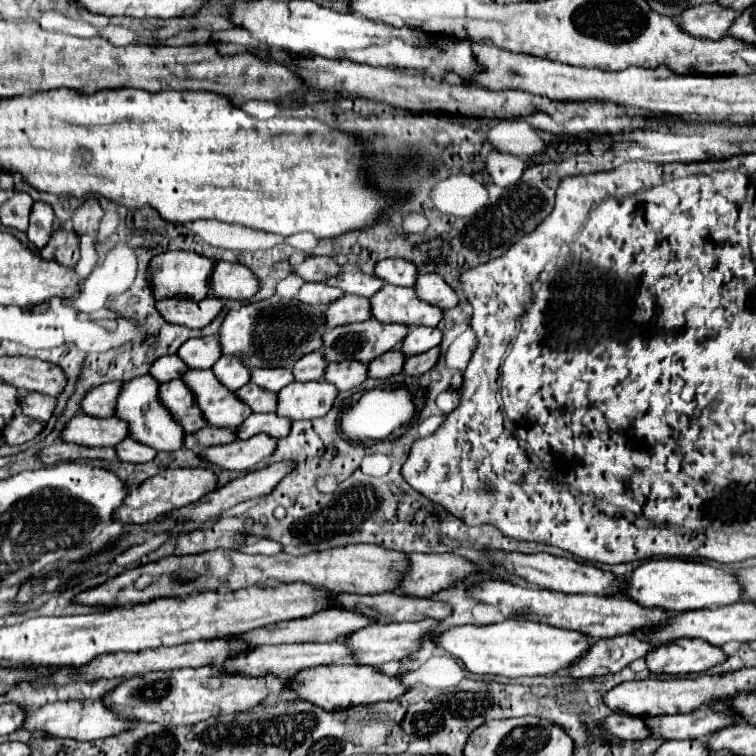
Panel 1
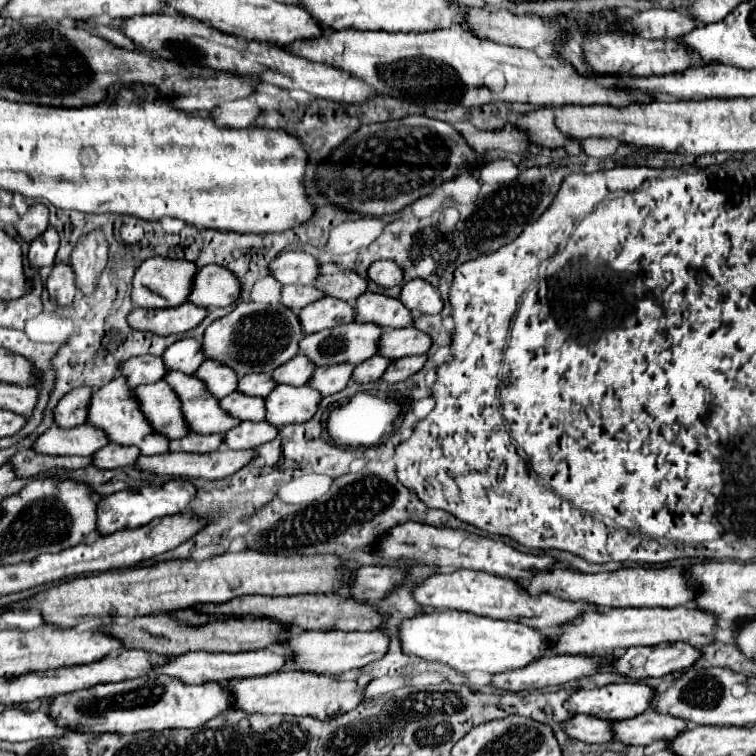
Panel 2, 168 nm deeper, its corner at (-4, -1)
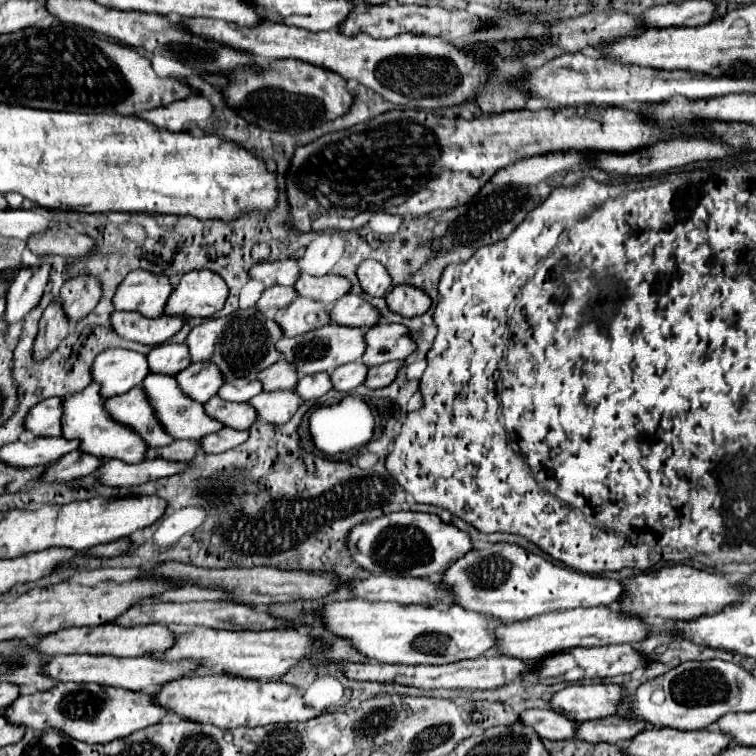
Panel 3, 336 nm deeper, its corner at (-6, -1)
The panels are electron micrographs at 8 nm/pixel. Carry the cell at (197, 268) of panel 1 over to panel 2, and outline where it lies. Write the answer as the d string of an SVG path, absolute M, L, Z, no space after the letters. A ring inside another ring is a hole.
M165 256L147 258L135 272L131 298L135 300L135 306L141 306L141 308L179 306L187 302L187 296L191 294L191 288L193 288L195 274L197 274L197 264L189 260L175 260L175 258L165 258Z

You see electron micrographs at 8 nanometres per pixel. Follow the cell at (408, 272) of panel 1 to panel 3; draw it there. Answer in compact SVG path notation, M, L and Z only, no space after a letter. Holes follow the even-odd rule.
M375 260L361 262L357 268L357 278L359 278L363 292L369 296L385 296L385 292L389 292L391 288L389 274Z

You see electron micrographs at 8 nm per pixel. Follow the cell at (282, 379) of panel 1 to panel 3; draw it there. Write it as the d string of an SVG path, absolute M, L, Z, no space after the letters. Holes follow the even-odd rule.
M233 378L233 380L225 380L225 384L219 388L217 396L221 396L221 400L227 400L227 402L249 402L261 390L263 388L261 388L259 380Z

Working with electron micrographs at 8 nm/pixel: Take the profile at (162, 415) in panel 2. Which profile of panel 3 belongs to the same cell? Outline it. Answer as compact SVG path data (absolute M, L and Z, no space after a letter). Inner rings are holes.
M139 386L131 388L125 394L107 398L105 410L115 422L125 424L131 430L135 430L145 440L145 444L149 448L167 446L167 444L173 442L173 438L169 434L165 434L165 430L157 422L155 412L149 406L149 402L143 396L143 390Z

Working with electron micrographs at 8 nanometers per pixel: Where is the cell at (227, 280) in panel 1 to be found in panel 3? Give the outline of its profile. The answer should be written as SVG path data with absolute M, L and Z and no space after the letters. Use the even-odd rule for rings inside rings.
M205 270L205 272L187 272L181 276L179 284L173 288L167 304L165 314L171 316L185 316L185 318L213 318L225 304L225 296L229 294L229 288L225 288L225 280L221 276Z

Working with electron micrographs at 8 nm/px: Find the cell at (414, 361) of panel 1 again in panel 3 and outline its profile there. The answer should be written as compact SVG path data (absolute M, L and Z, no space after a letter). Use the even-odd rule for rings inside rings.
M389 362L389 364L381 364L377 368L369 368L367 372L367 378L365 378L365 386L371 388L371 390L377 390L377 388L383 388L387 384L391 384L397 376L397 370L403 366L403 362Z

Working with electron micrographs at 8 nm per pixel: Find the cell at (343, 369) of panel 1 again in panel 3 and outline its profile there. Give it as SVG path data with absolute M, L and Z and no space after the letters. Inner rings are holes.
M321 374L321 376L303 376L297 386L295 392L301 396L301 400L317 400L321 398L325 392L331 390L331 380L329 374Z

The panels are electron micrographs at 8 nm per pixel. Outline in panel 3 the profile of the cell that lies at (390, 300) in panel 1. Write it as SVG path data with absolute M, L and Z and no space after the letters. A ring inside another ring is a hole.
M343 296L339 298L331 310L331 324L339 324L339 326L357 326L357 328L369 328L373 324L379 324L381 316L379 312L367 304L361 296Z

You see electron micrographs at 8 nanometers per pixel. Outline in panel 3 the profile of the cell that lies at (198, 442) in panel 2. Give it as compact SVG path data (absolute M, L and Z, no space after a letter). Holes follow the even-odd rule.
M173 440L169 446L153 448L147 452L147 458L165 458L171 462L189 462L197 452L197 442L193 440Z

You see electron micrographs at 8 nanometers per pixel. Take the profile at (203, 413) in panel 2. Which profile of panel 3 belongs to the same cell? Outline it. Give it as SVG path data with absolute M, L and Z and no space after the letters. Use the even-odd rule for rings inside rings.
M147 374L145 380L141 382L141 388L147 396L147 402L153 404L153 410L155 410L157 420L161 422L163 430L171 438L175 438L175 440L201 440L201 436L207 436L211 432L221 430L221 424L217 424L217 420L209 420L209 416L205 416L203 406L197 404L195 400L189 400L189 396L185 396L177 388L177 382L171 376Z

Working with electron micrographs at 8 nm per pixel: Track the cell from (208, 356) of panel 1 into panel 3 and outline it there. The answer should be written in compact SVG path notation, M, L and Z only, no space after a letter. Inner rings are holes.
M161 344L147 354L147 364L149 372L153 374L175 376L177 372L181 372L181 368L187 368L191 364L189 350L185 348L185 344Z

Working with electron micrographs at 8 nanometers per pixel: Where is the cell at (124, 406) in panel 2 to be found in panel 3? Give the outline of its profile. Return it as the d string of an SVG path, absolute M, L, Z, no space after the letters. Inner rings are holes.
M91 382L85 390L63 398L63 416L61 416L61 436L65 440L79 440L79 450L85 454L93 454L101 460L117 458L123 462L141 462L145 458L147 448L141 448L141 440L129 432L129 428L121 428L121 424L113 424L109 416L105 416L105 408L101 408L103 398L99 394L99 384Z

